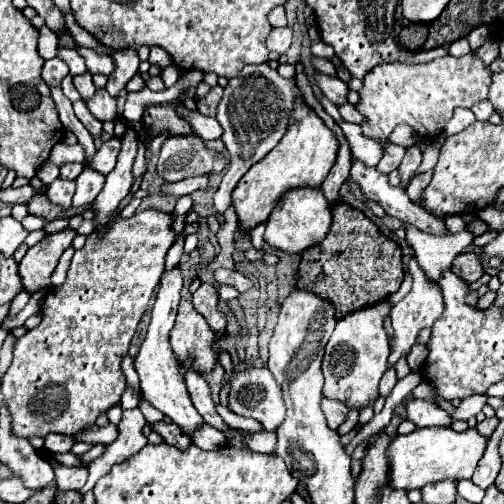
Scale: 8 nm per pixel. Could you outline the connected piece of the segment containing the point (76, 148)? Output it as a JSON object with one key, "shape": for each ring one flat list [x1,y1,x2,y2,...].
{"shape":[[58,143,52,151,52,155,48,157,48,161,54,163,56,167,62,167,66,163,84,163,84,147,82,145]]}

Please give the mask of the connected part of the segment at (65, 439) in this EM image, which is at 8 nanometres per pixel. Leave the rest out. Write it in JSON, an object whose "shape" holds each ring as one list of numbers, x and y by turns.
{"shape":[[48,435,44,439,44,445,50,453,70,453,74,443,76,443,74,437,68,437,68,435]]}

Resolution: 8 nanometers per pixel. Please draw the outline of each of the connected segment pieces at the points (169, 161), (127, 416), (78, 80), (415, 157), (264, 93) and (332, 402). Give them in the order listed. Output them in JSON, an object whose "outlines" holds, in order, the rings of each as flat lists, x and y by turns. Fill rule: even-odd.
{"outlines":[[[198,135,170,137,164,141,158,175,164,181,182,181,186,177,208,175,214,169,216,151,208,151]],[[140,409,124,411,122,421,118,423,118,439,106,445,106,453,88,465,90,477,86,485,80,489,82,494,90,491,96,485,96,481,104,477,114,465,124,463,130,455,138,453,138,449,142,449,148,443,146,437,142,435,144,425,146,425,146,419,140,413]],[[76,75,74,77,74,87,78,89,78,93,82,95,84,101,90,101,96,93,96,87,92,83,92,75]],[[416,145,408,147,408,151,406,151,404,159,402,159,402,165,398,167,400,179,402,179,402,187,404,187,404,189,410,185,410,181,412,181,412,177,416,175,420,163,422,163,422,151,420,151]],[[246,65,236,77,224,87,224,97,218,105,218,121,224,127,224,145,230,151,230,167,214,195,214,207,224,213,232,203,232,191,248,169,270,153,286,133,288,115,294,107,294,99,300,95,292,79,282,79,276,69,264,65]],[[322,397,322,403,320,403,324,415,326,415,326,421,328,421,328,427,332,431,336,431,348,417,348,407,346,403,338,401,338,399,328,399,328,397]]]}

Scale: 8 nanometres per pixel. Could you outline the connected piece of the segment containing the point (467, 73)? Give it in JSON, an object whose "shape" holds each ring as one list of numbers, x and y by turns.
{"shape":[[476,53,462,55,462,57,446,55,430,63,398,63,396,61,396,63,374,67,374,71,368,73,368,79,364,79,364,87,360,89,360,103,356,105,368,117,368,123,362,125,362,131,364,135,372,139,386,139,396,125,406,123,406,125,412,125,422,139,434,139,444,131,456,107,472,107,474,103,486,99,490,77,492,77,490,69,478,59]]}

